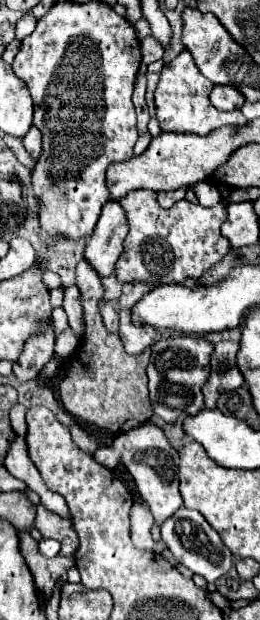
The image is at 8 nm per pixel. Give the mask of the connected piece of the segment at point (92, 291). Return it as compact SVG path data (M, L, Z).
M81 261L77 265L75 285L81 291L85 331L75 351L77 363L69 363L67 375L59 381L59 399L63 407L77 419L107 429L111 433L123 433L135 429L153 417L153 405L149 401L147 375L145 375L151 347L147 347L139 355L129 355L123 349L119 335L109 333L105 329L97 307L99 301L103 299L103 285L99 275L91 269L91 265L87 265L87 261Z

